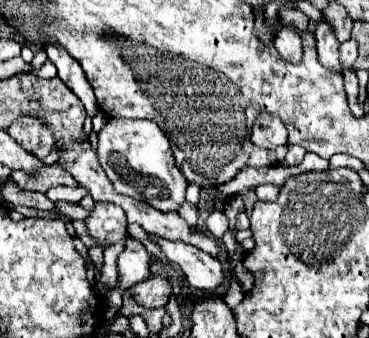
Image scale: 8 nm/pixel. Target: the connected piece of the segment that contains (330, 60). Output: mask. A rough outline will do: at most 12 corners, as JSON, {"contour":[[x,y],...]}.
{"contour":[[323,21],[315,29],[319,63],[343,71],[339,43]]}

